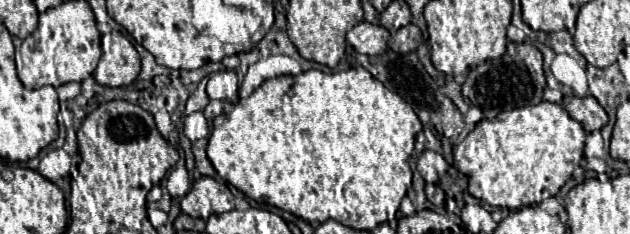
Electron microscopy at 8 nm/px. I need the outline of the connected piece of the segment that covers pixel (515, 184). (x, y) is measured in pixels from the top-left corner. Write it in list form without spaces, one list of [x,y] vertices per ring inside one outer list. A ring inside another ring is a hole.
[[[542,100],[536,106],[522,106],[498,114],[494,120],[482,120],[476,128],[454,148],[454,164],[460,172],[468,176],[468,192],[500,208],[520,208],[530,204],[540,204],[542,200],[556,196],[558,190],[568,182],[572,170],[582,160],[586,132],[584,128],[568,116],[560,104]]]

